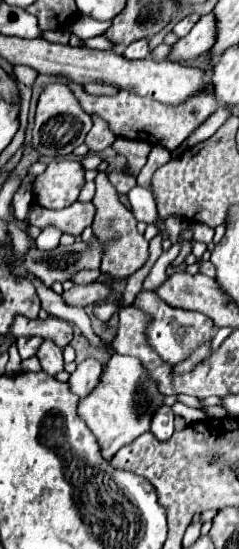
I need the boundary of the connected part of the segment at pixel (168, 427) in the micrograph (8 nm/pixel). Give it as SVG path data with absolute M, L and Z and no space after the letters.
M164 406L156 410L156 414L152 416L152 422L150 422L150 432L154 436L158 436L160 440L166 440L172 436L174 432L174 414L170 410L170 406Z

